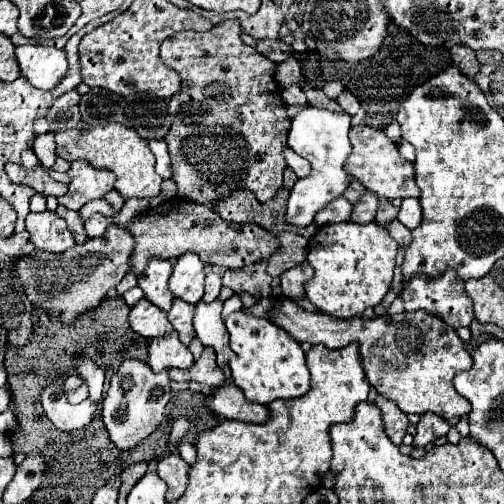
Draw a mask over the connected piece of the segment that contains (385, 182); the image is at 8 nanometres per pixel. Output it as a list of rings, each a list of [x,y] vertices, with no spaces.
[[[365,124],[353,126],[349,130],[349,138],[353,144],[353,152],[349,154],[345,166],[347,172],[357,178],[369,192],[375,192],[379,198],[409,198],[409,196],[419,196],[421,190],[415,184],[415,174],[413,174],[413,164],[403,160],[397,152],[397,146],[385,136],[381,130],[373,130]]]

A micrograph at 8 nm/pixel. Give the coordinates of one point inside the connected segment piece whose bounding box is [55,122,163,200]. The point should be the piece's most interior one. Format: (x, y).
(114, 147)

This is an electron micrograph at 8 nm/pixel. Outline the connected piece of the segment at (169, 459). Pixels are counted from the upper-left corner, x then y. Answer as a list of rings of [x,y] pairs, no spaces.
[[[167,454],[157,464],[157,474],[161,480],[167,482],[167,502],[179,500],[187,488],[189,478],[189,464],[179,458],[179,454]]]

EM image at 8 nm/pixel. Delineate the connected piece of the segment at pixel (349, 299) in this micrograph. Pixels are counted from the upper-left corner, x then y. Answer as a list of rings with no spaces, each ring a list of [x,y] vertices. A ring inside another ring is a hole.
[[[355,222],[321,226],[309,240],[307,262],[313,266],[315,276],[305,284],[307,298],[321,312],[335,318],[347,320],[355,314],[363,314],[367,308],[377,306],[387,294],[395,270],[397,248],[389,232],[375,222],[363,226]]]

